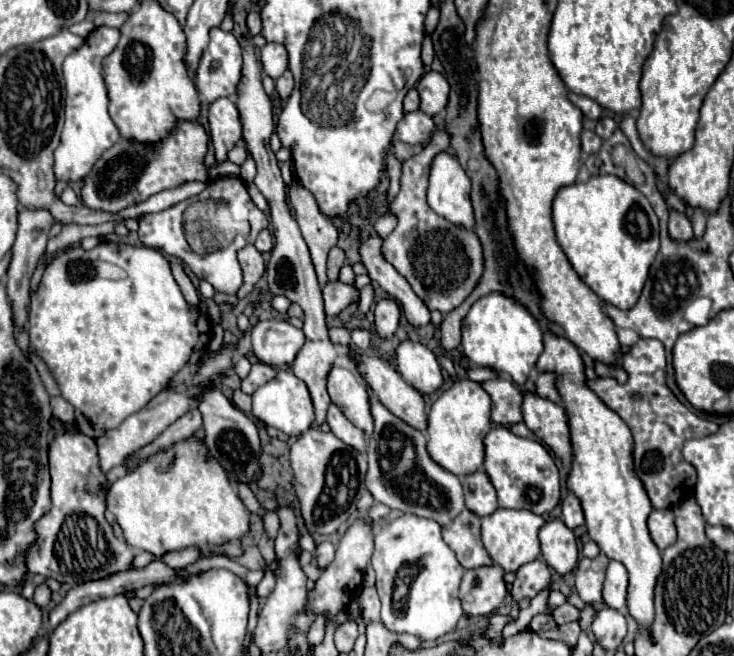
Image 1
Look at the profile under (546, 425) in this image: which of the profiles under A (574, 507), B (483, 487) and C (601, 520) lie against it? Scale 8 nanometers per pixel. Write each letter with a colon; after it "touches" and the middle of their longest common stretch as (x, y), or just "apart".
A: apart
B: apart
C: touches (569, 433)

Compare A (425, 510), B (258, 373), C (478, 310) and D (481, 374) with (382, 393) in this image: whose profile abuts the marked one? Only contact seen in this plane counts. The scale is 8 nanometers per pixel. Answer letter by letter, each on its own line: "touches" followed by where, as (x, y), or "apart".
A: touches (391, 411)
B: apart
C: apart
D: apart

